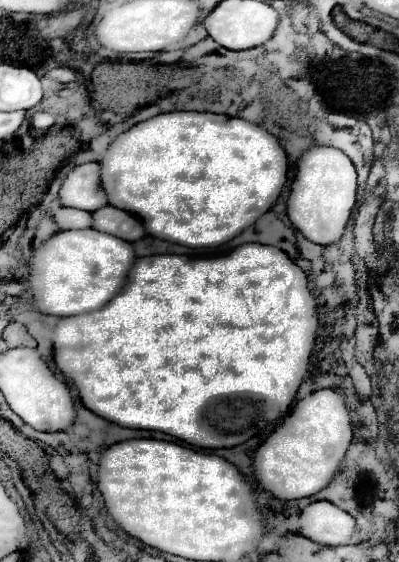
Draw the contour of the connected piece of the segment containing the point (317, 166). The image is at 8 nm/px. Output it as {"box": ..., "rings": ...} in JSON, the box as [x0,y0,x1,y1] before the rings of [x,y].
{"box":[286,146,356,244],"rings":[[[310,146],[296,162],[296,176],[286,200],[286,214],[290,222],[316,244],[336,242],[350,218],[356,202],[356,170],[350,158],[332,146]]]}

